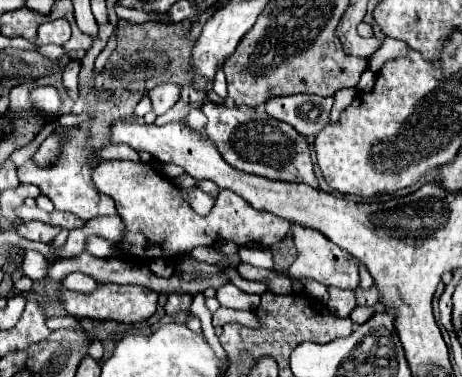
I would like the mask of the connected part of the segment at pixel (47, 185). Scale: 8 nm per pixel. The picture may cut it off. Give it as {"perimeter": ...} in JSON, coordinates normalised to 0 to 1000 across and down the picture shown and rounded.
{"perimeter":[[[149,342],[149,353],[154,353],[154,374],[145,385],[136,385],[128,422],[110,443],[93,448],[93,443],[80,443],[71,427],[58,427],[41,448],[41,480],[80,491],[89,501],[89,512],[102,517],[119,538],[123,560],[162,565],[180,586],[193,586],[214,570],[253,570],[245,528],[236,517],[214,512],[197,480],[197,448],[206,443],[206,432],[193,432],[193,411],[206,406],[206,395],[188,390],[188,379],[184,379],[188,353],[175,342]]]}

